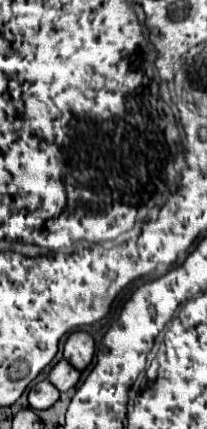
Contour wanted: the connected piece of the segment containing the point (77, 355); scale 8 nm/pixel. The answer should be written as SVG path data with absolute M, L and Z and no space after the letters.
M83 330L71 332L65 342L65 348L63 348L65 360L69 360L77 370L87 368L87 364L93 360L93 352L95 352L93 338L91 338L91 334L87 334Z

